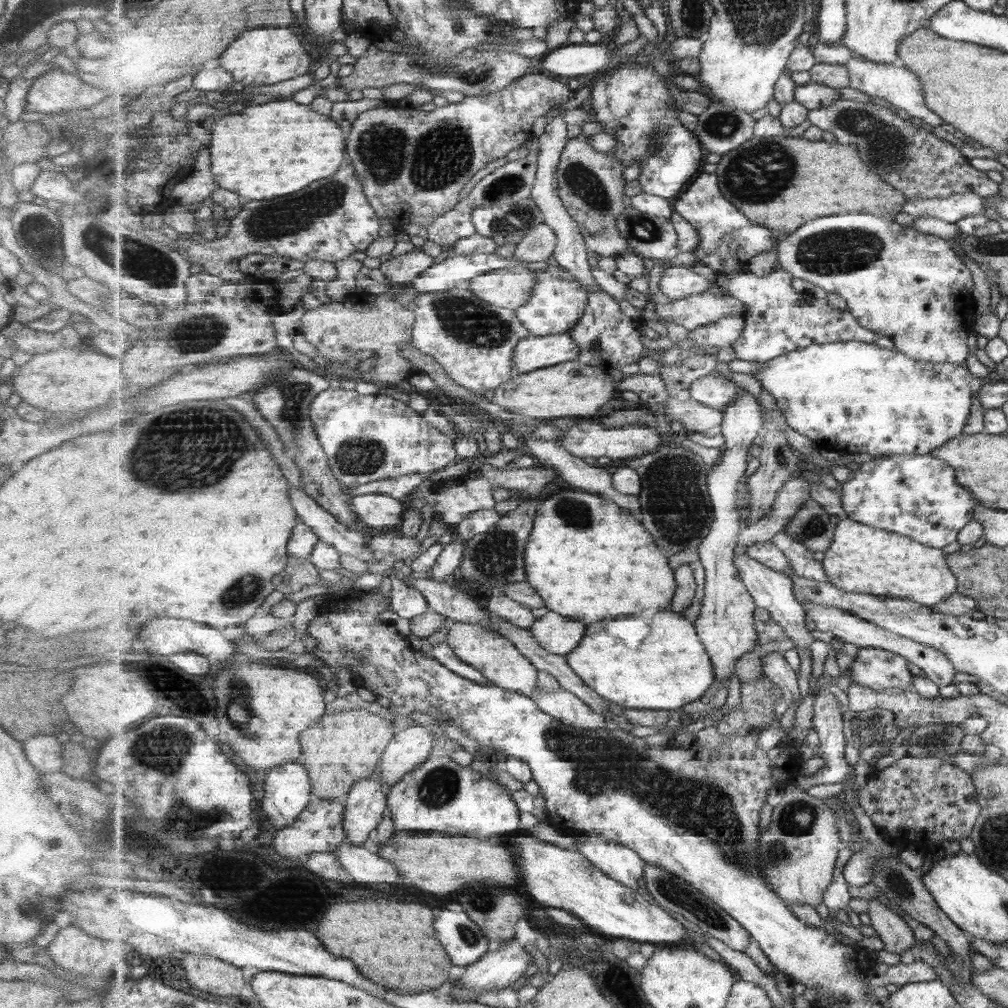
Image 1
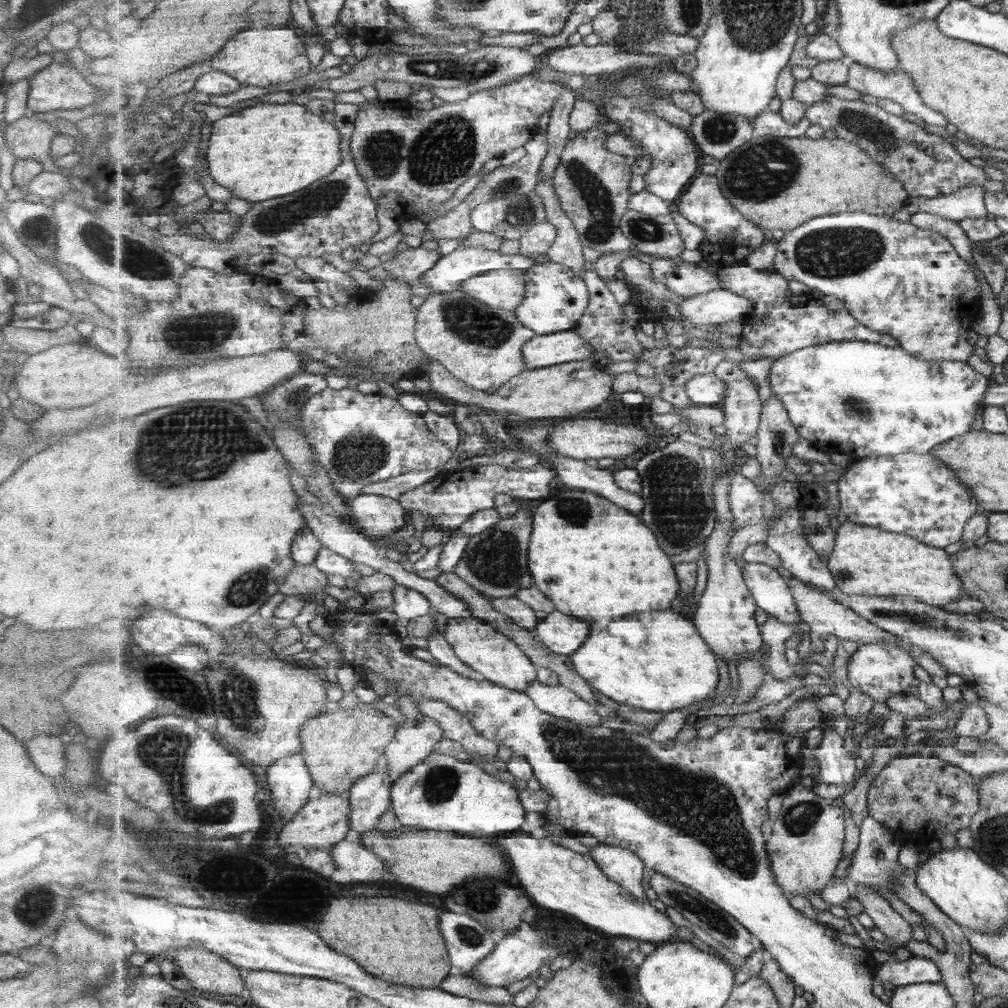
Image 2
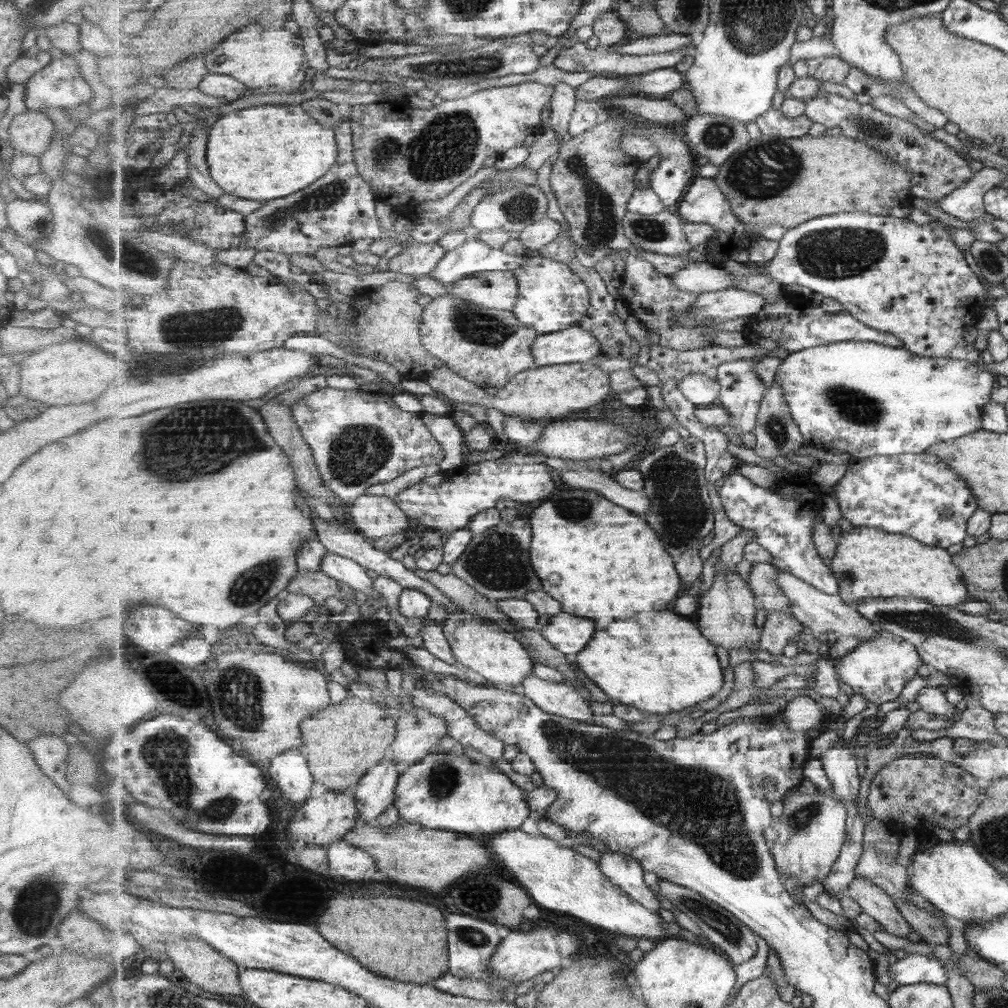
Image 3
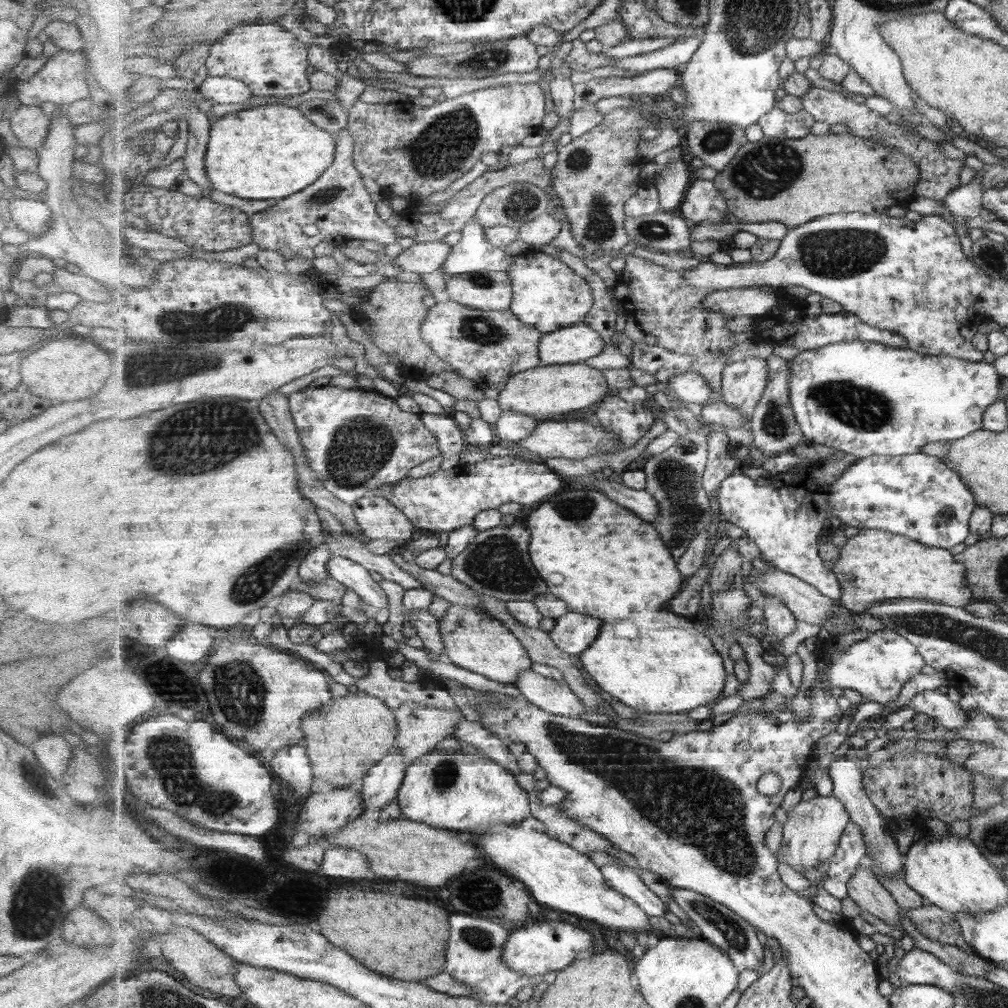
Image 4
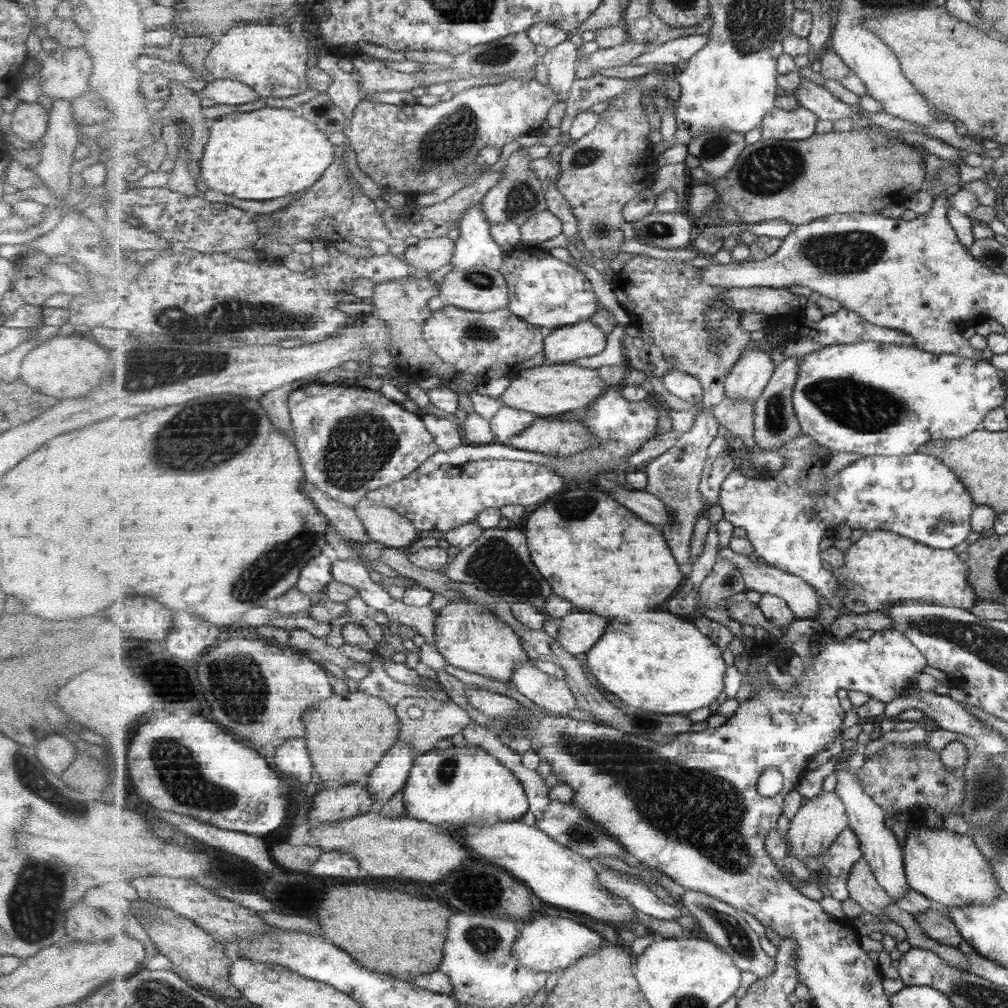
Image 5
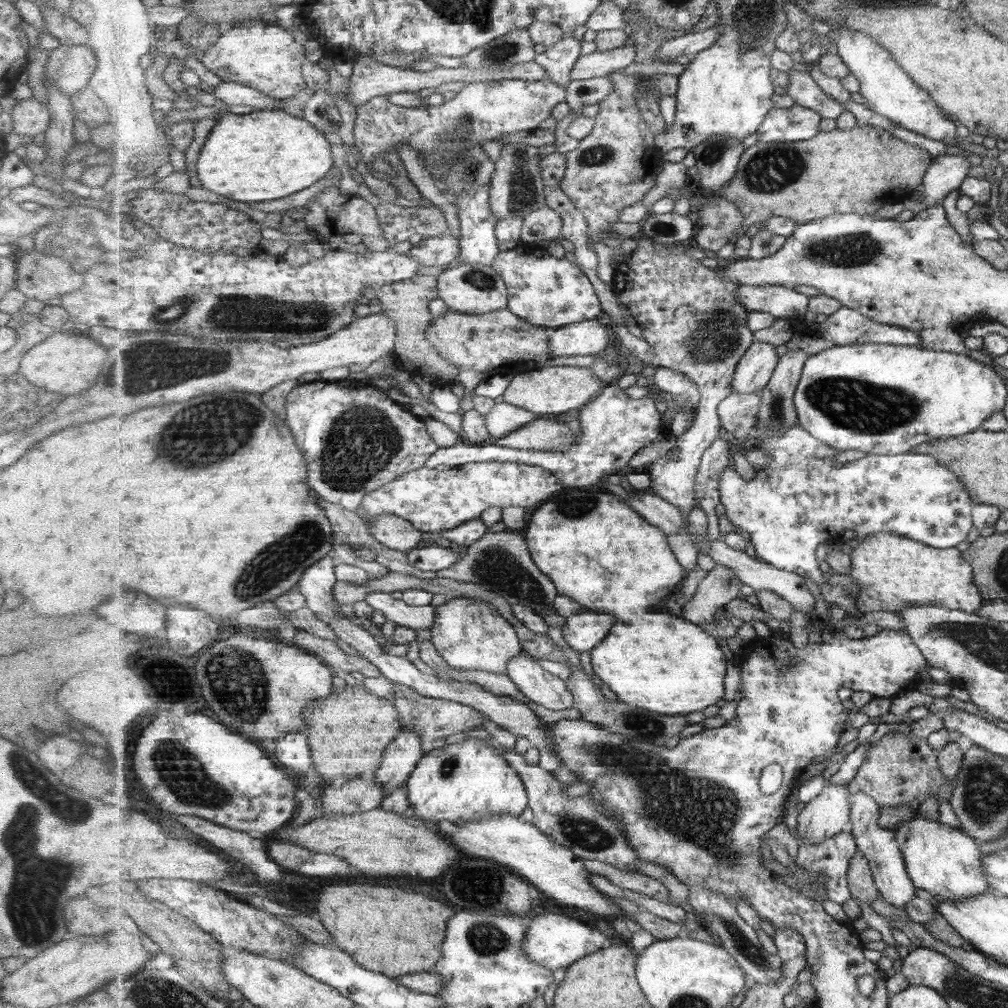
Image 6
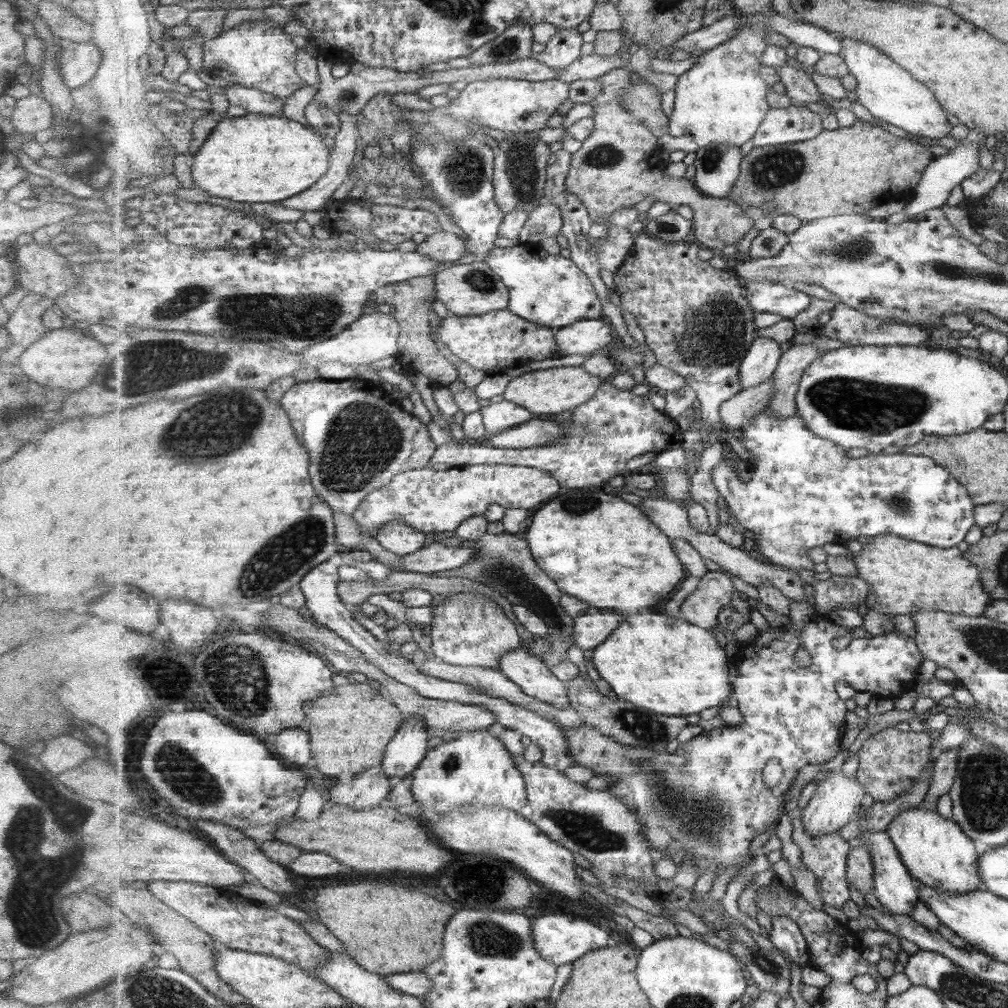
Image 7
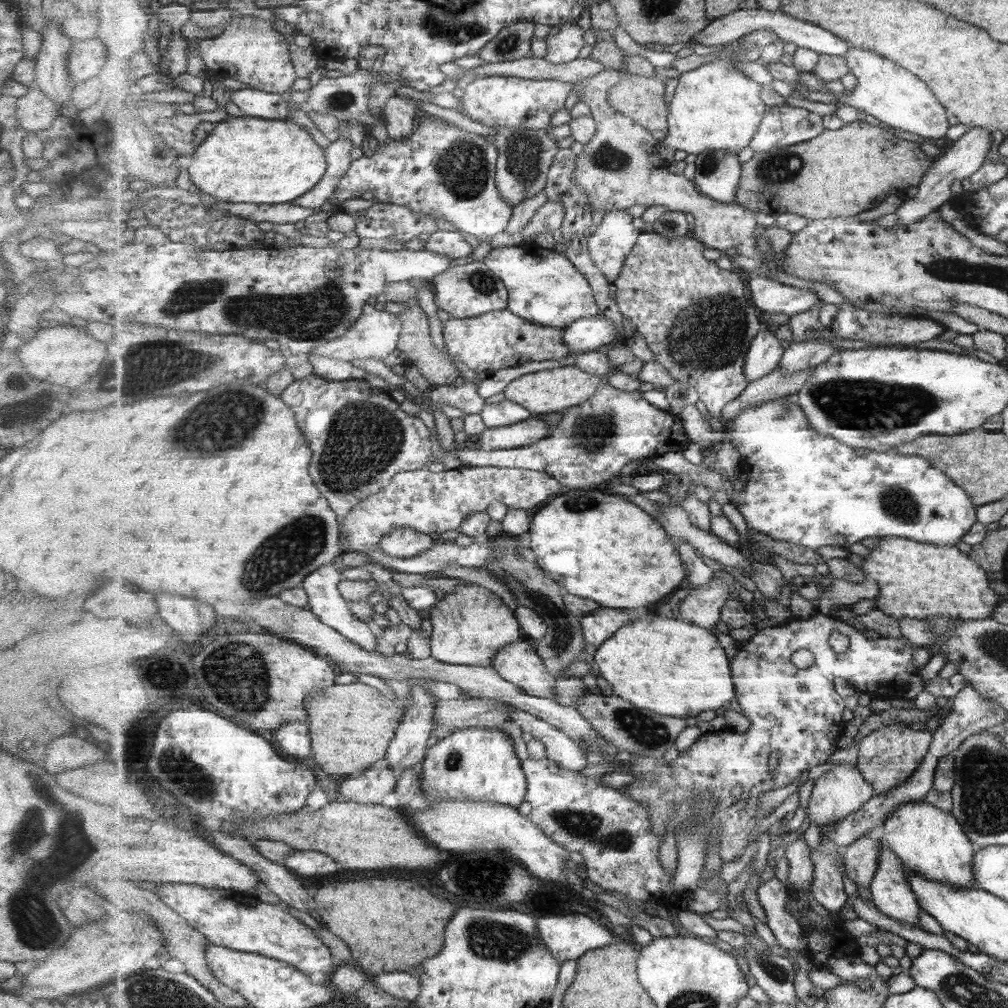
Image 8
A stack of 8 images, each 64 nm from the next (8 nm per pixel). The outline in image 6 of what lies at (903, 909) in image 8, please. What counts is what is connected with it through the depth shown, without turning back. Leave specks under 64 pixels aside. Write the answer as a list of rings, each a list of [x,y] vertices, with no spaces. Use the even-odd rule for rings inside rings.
[[[851,789],[851,832],[855,836],[859,851],[869,859],[871,869],[882,898],[896,908],[905,909],[911,900],[919,896],[915,882],[909,877],[906,868],[906,859],[895,831],[883,828],[882,807],[872,796],[862,789]]]

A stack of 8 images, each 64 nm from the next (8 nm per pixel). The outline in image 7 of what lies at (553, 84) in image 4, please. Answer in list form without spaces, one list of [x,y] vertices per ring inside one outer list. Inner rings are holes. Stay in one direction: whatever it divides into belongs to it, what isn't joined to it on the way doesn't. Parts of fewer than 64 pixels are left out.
[[[577,28],[559,29],[546,46],[546,50],[534,54],[533,58],[554,69],[564,69],[582,58],[584,44],[583,33]]]

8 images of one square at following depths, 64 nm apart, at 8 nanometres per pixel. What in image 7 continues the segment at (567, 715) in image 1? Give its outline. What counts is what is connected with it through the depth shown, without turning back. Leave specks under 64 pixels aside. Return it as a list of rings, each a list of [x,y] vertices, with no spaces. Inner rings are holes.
[[[527,645],[503,657],[501,672],[517,683],[523,692],[551,703],[557,709],[571,704],[566,682],[561,681],[542,657],[532,653]]]

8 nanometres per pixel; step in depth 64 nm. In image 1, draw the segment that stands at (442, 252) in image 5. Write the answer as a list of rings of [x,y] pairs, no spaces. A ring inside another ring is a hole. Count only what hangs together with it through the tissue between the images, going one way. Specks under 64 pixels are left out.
[[[413,248],[408,253],[381,263],[378,268],[385,274],[386,281],[407,287],[411,285],[415,278],[420,277],[425,270],[429,270],[435,262],[437,262],[435,257],[429,256],[421,248]]]

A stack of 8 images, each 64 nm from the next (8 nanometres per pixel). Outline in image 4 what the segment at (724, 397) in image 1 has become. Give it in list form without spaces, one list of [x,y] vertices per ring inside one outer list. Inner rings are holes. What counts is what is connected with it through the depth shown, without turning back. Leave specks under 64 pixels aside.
[[[690,370],[671,377],[670,388],[678,394],[678,398],[682,399],[685,403],[695,403],[701,406],[716,403],[712,389],[707,384],[707,380]]]

